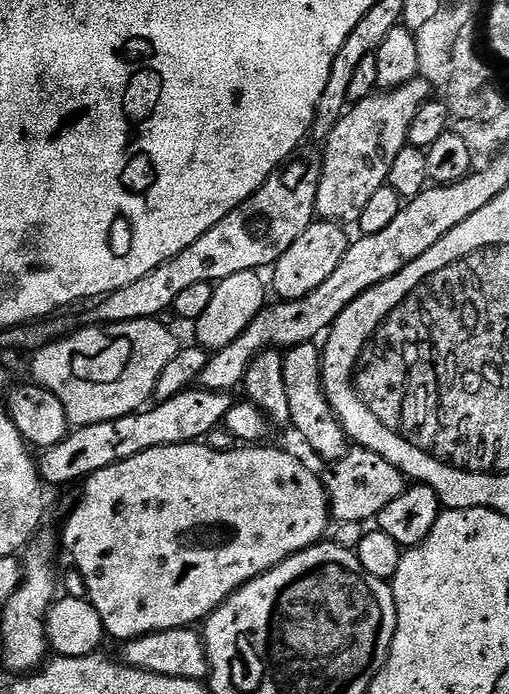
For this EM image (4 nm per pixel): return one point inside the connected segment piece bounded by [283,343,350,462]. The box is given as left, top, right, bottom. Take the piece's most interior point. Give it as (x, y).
(310, 412)

